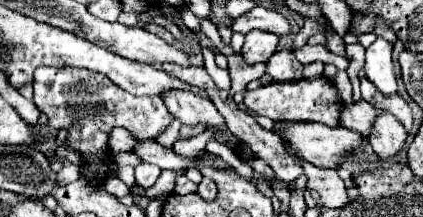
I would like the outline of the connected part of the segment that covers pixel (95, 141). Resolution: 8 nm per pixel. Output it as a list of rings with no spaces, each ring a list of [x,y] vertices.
[[[41,67],[35,71],[33,75],[33,101],[37,105],[37,109],[41,113],[47,115],[49,125],[53,129],[67,129],[67,139],[65,145],[75,149],[77,153],[81,153],[83,157],[83,173],[85,175],[93,175],[93,179],[105,179],[109,173],[109,135],[115,127],[123,127],[127,129],[135,139],[143,141],[143,139],[155,139],[159,133],[163,133],[171,121],[175,119],[161,97],[137,97],[131,95],[127,91],[123,91],[121,87],[117,87],[113,81],[109,81],[109,77],[101,75],[101,73],[89,73],[87,69],[77,69],[77,67]]]

